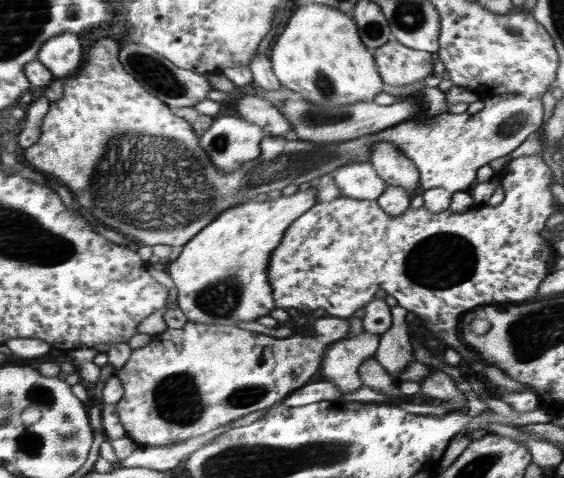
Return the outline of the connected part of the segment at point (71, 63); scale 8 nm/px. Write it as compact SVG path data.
M62 33L46 43L47 45L42 45L40 51L43 53L38 53L37 59L51 74L63 77L79 67L83 59L83 47L75 33Z

